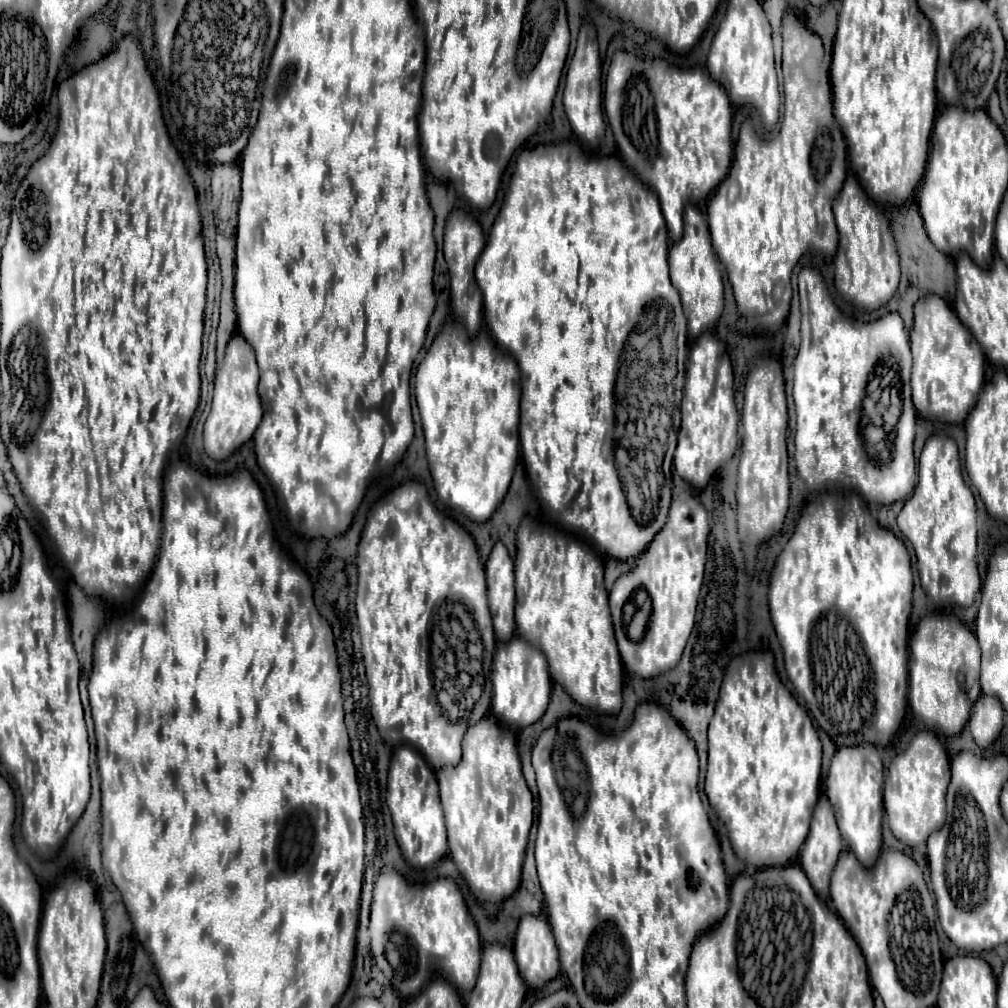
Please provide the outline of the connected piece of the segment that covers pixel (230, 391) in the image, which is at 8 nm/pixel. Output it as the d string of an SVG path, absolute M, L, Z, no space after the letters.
M240 334L232 336L226 348L224 364L216 370L212 410L204 424L204 450L214 460L228 458L244 442L248 442L262 420L262 406L258 396L258 364L252 348Z

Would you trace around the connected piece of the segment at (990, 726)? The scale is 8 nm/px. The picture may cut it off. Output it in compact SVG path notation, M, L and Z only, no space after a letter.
M980 696L974 706L974 716L970 718L970 734L980 748L988 748L994 744L998 734L1002 732L1002 704L994 700L994 696Z

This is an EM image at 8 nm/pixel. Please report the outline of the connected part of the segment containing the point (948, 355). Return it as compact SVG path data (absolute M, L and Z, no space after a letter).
M928 296L916 304L910 342L914 358L910 386L918 414L948 424L964 422L974 408L984 382L984 356L974 336L962 328L958 316L940 296Z

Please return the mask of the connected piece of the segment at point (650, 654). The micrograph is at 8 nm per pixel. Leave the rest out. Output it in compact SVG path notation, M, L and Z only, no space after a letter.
M674 486L674 500L670 506L666 526L654 538L654 544L650 544L650 548L646 550L646 556L638 556L634 570L620 576L610 592L614 634L618 640L622 662L626 664L630 672L634 672L640 678L656 678L676 668L676 664L680 662L682 650L694 626L698 594L704 580L704 566L706 566L706 556L708 556L708 544L706 544L708 532L710 532L710 524L708 524L708 514L704 506L698 502L698 498L692 494L688 486L684 488Z

